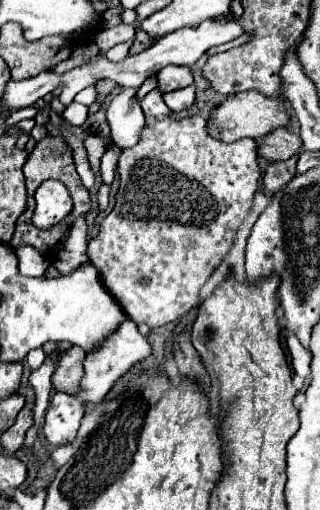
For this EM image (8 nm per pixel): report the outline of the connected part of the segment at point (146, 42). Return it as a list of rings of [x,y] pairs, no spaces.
[[[140,28],[136,29],[134,45],[130,47],[130,53],[132,55],[136,55],[136,53],[140,53],[140,51],[144,51],[148,47],[152,46],[158,38],[148,37],[148,34],[141,30]]]

